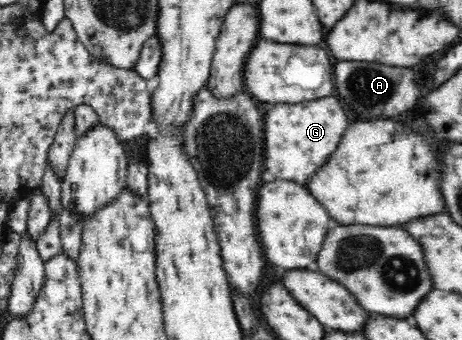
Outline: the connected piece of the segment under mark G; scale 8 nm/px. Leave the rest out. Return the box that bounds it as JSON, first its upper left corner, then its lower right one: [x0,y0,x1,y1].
[265,97,352,183]

